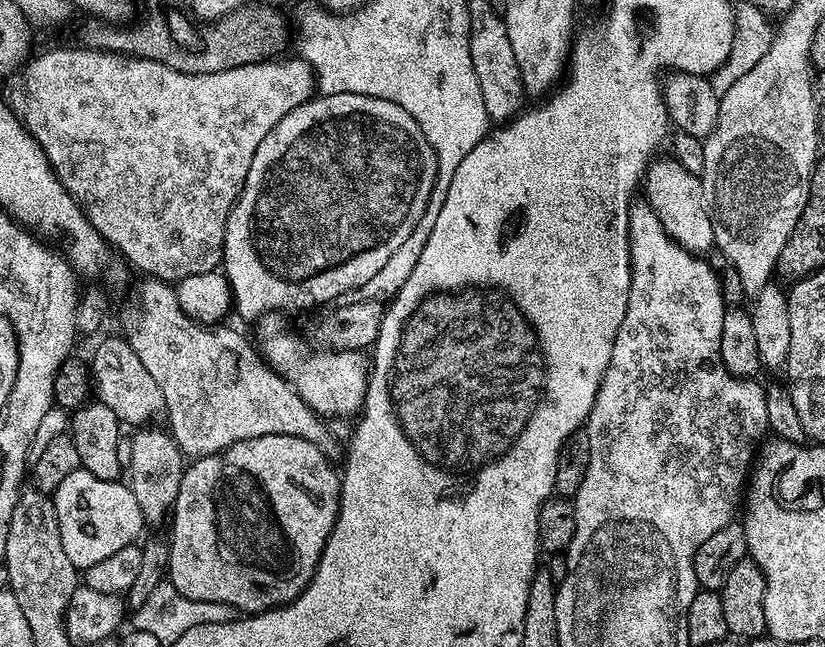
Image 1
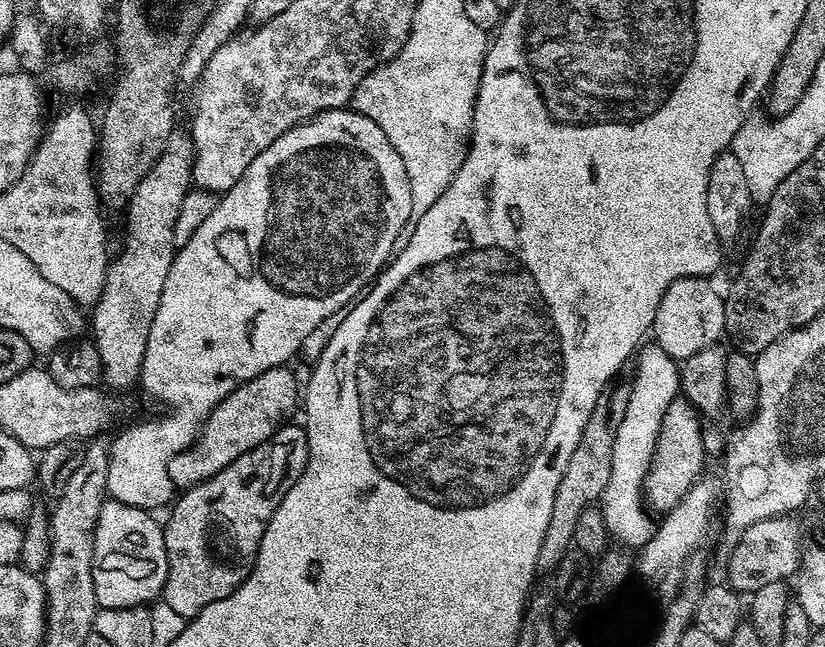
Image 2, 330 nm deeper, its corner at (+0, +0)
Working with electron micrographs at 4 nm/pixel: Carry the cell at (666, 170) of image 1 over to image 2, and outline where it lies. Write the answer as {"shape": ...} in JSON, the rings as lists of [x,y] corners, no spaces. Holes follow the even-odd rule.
{"shape":[[[684,276],[670,283],[660,296],[658,310],[655,311],[653,320],[652,335],[655,343],[660,348],[666,350],[675,360],[683,360],[690,355],[697,353],[698,350],[704,349],[708,345],[717,343],[725,333],[725,306],[721,293],[710,284],[712,283],[707,277]]]}

